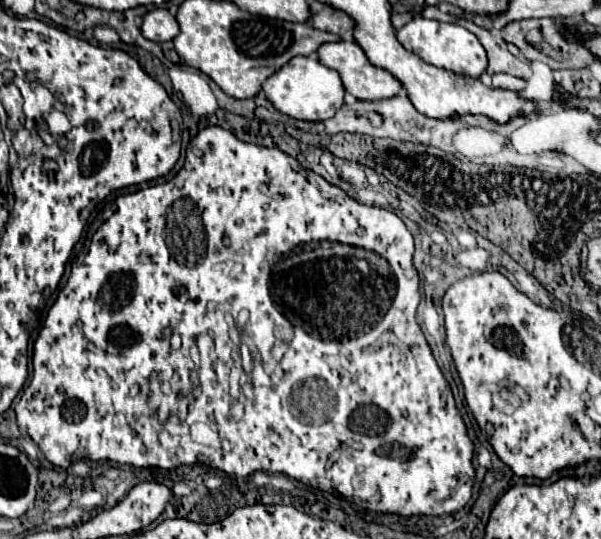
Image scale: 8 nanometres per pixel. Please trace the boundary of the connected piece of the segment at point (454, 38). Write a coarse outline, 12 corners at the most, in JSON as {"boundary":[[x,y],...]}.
{"boundary":[[415,18],[401,46],[427,64],[479,78],[487,56],[467,28]]}

